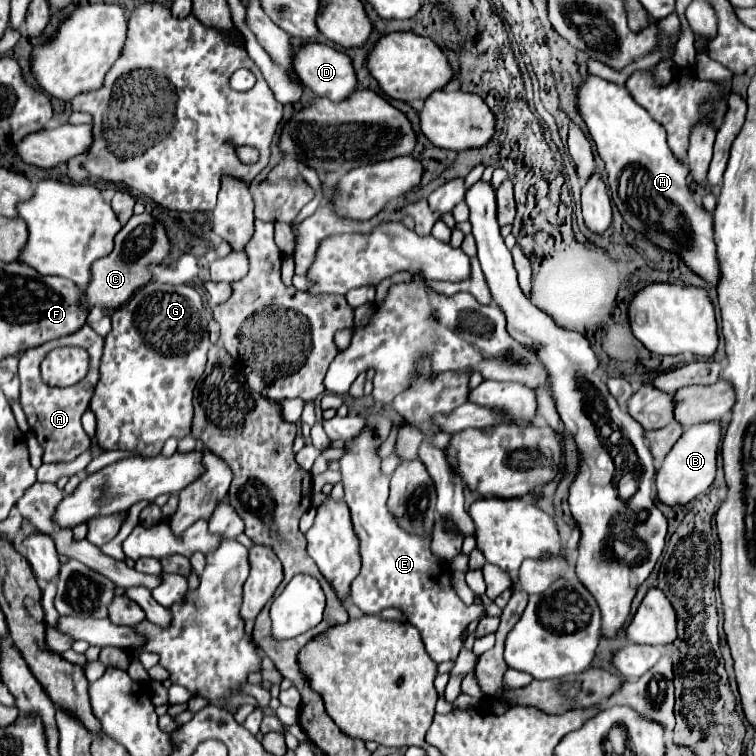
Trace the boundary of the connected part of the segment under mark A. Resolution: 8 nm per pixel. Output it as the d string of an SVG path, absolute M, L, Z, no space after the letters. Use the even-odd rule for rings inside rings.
M83 326L75 334L63 336L59 340L51 340L47 344L37 346L37 348L29 348L27 352L23 352L19 356L19 380L21 380L19 400L21 400L23 412L27 416L27 424L31 426L31 434L37 438L37 442L45 450L43 464L71 462L91 446L91 438L87 436L87 432L81 426L81 416L89 408L89 400L91 400L93 390L97 386L97 380L99 380L97 368L99 368L101 354L103 354L103 336L99 336L91 326ZM57 346L83 346L91 354L91 372L81 382L77 382L69 388L55 388L55 386L49 386L41 380L39 364L43 362L45 354Z

